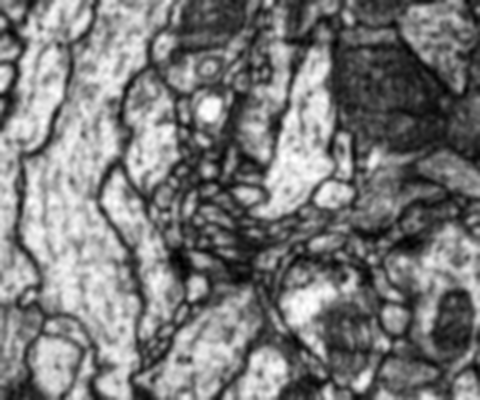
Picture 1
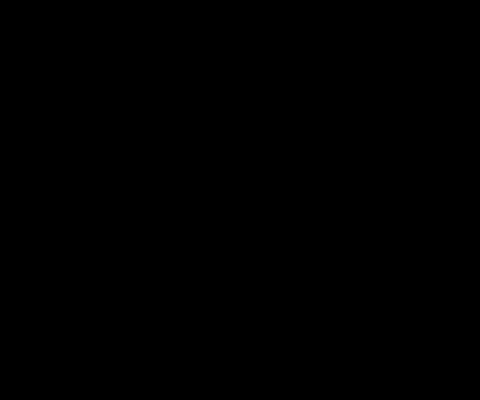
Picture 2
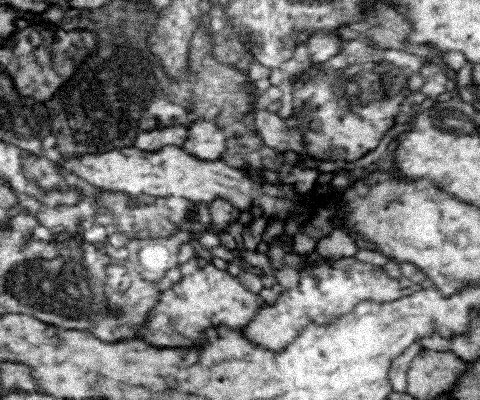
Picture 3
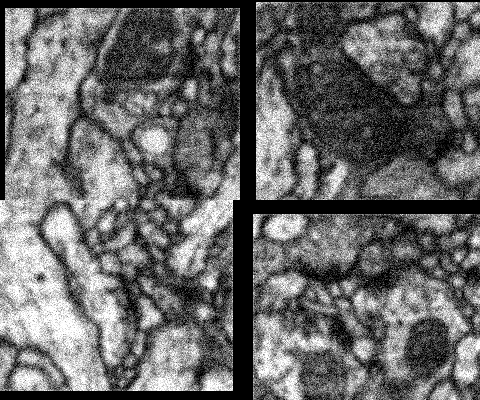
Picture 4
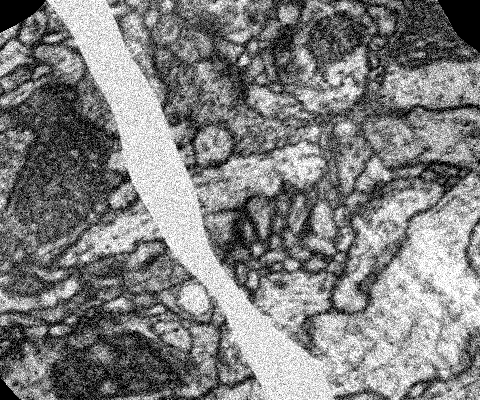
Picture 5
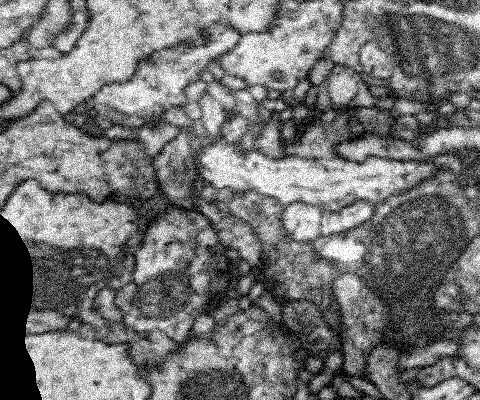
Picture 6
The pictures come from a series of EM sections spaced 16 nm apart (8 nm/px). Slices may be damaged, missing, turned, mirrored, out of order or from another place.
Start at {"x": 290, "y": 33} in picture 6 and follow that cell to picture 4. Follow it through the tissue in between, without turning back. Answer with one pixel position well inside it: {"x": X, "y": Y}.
{"x": 109, "y": 192}

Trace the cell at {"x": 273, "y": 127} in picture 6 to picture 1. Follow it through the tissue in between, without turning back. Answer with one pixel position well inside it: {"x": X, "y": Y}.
{"x": 244, "y": 194}

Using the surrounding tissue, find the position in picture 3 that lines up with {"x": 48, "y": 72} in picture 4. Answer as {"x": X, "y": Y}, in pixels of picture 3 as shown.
{"x": 95, "y": 375}

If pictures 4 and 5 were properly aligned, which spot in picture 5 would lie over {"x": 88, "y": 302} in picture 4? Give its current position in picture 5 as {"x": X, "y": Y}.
{"x": 390, "y": 237}

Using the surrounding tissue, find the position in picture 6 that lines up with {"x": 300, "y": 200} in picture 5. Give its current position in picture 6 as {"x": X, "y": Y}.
{"x": 231, "y": 139}

